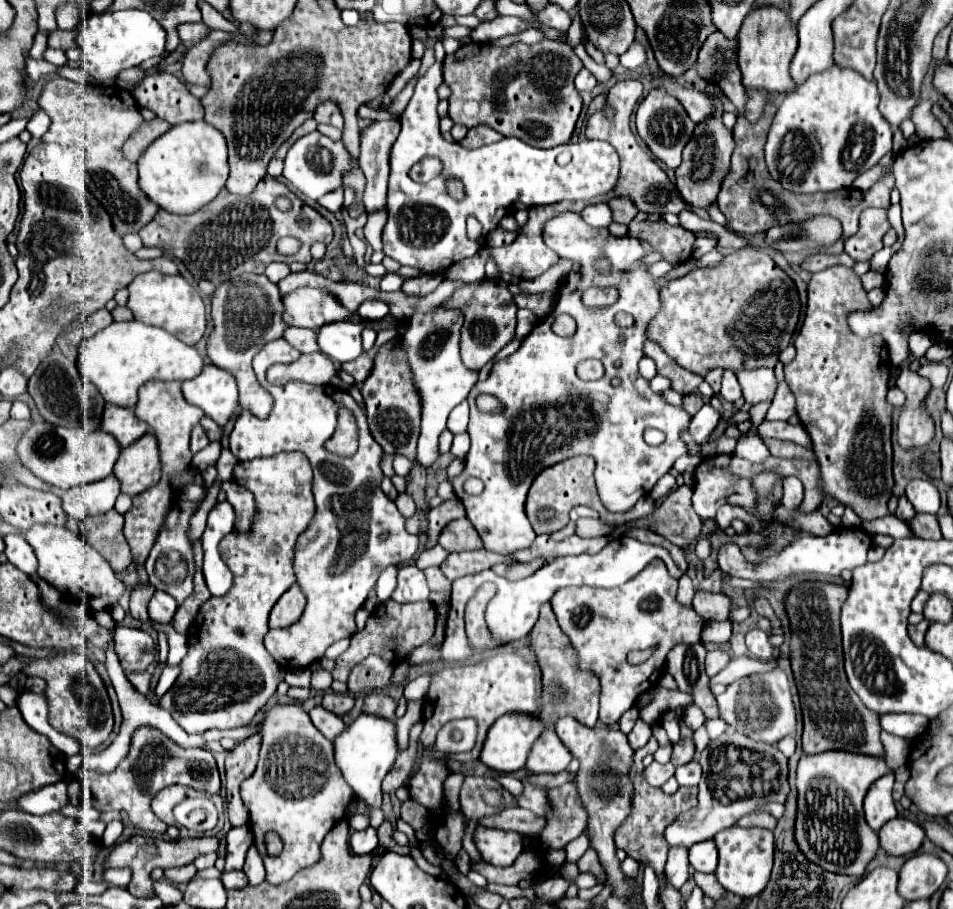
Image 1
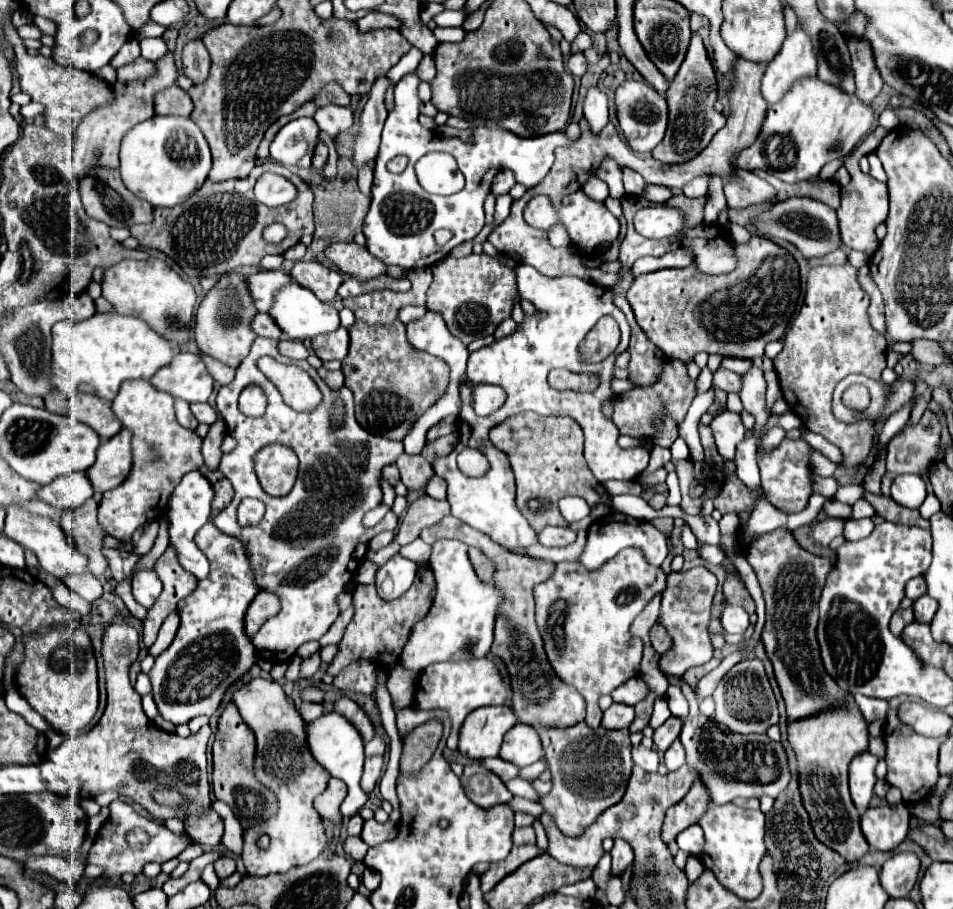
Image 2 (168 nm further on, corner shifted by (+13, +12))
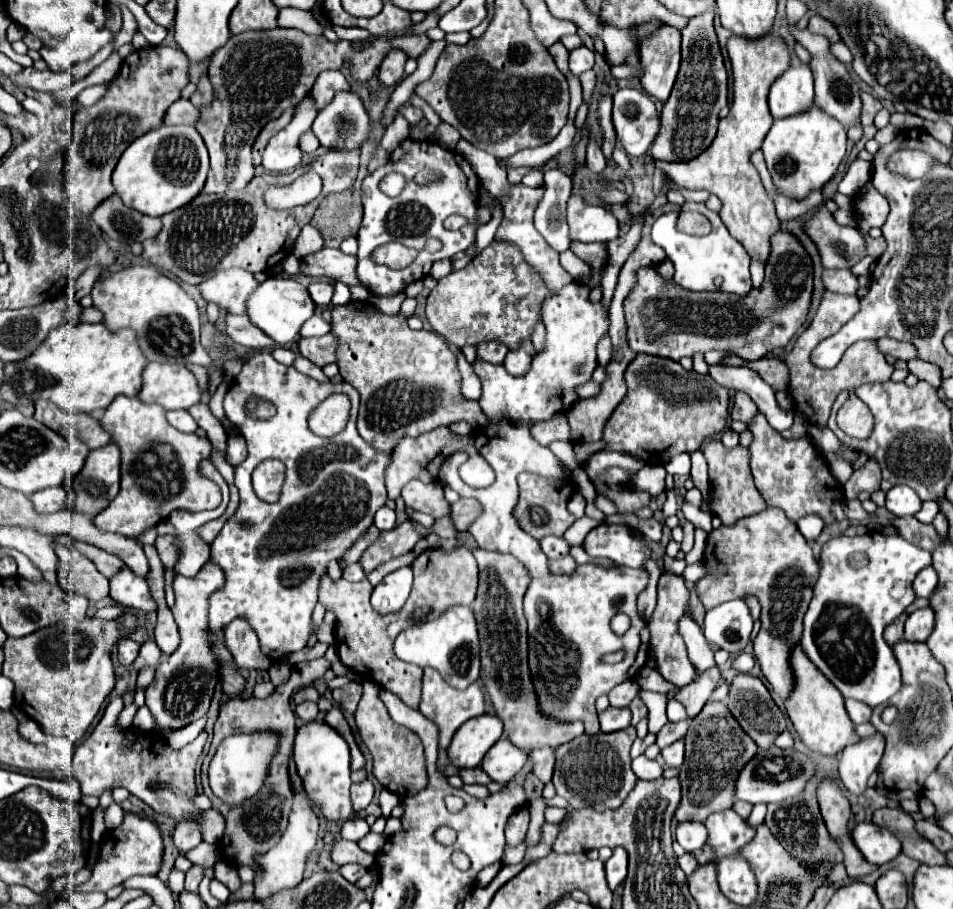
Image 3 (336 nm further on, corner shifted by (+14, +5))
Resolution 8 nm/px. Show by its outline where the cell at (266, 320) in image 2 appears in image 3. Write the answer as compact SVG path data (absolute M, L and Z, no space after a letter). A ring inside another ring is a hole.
M227 314L225 322L227 322L227 336L235 344L241 344L241 346L251 348L251 350L269 350L275 345L269 336L265 336L261 330L257 330L257 326L253 326L249 322L247 316Z

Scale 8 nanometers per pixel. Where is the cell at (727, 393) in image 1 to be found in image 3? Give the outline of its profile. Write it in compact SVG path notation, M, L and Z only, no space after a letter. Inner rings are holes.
M735 390L733 394L733 410L731 410L731 418L733 420L741 420L741 422L751 422L753 416L757 412L757 406L753 404L753 400L741 392L741 390Z

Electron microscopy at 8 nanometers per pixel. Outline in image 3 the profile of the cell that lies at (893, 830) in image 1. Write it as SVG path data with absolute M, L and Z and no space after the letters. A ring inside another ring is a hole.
M861 822L853 828L853 842L861 850L867 862L885 864L901 852L899 838L887 828L877 826L875 822Z

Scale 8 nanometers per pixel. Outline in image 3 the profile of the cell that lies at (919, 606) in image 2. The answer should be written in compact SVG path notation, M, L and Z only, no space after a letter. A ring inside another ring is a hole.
M919 608L913 614L909 614L905 622L905 638L911 642L925 642L933 630L933 610Z

